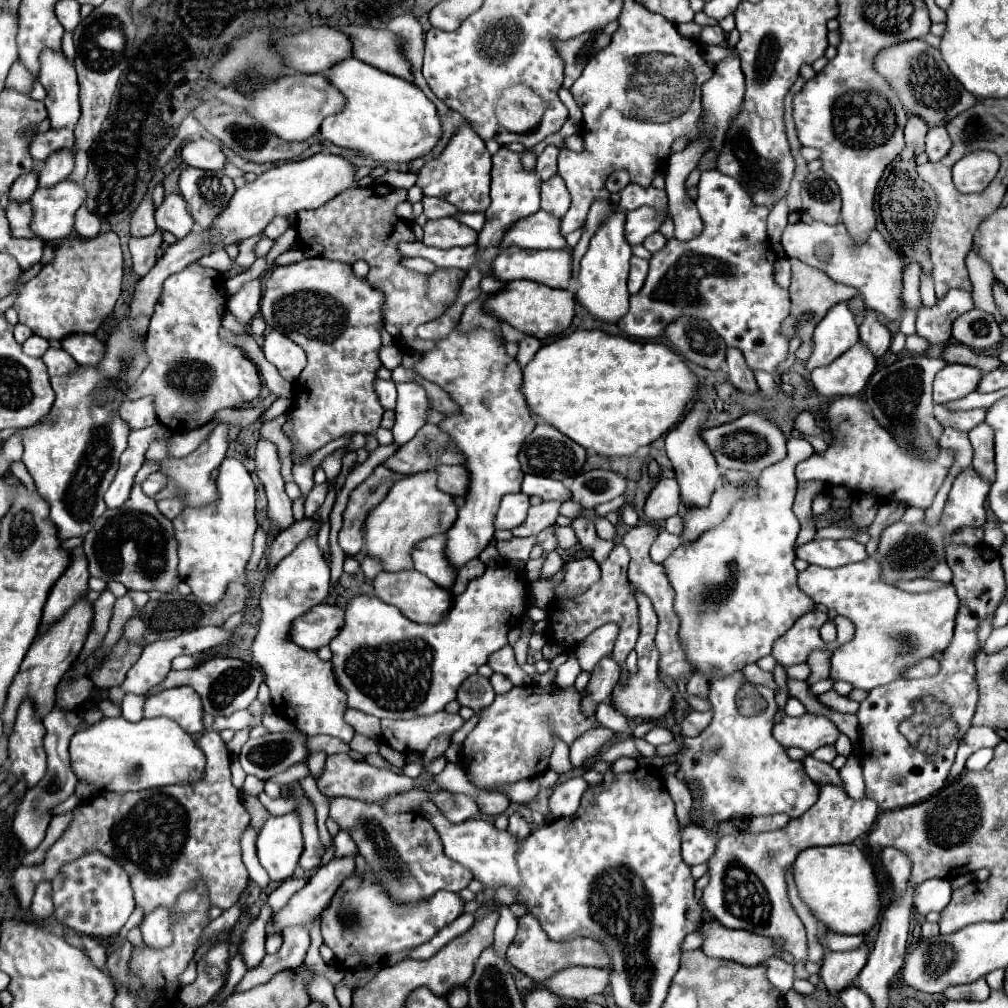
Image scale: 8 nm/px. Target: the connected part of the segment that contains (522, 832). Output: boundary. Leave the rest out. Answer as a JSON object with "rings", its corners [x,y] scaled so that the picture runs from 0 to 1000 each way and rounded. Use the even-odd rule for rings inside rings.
{"rings":[[[507,808],[505,810],[505,821],[503,823],[507,823],[507,827],[511,827],[515,833],[521,833],[525,827],[527,827],[527,821],[525,821],[525,817],[521,815],[521,812],[517,810],[517,808]]]}

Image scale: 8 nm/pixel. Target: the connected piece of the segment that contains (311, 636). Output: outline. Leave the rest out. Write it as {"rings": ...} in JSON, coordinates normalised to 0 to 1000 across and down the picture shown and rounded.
{"rings":[[[316,599],[297,611],[289,623],[289,635],[303,645],[324,641],[340,623],[342,605],[328,599]]]}

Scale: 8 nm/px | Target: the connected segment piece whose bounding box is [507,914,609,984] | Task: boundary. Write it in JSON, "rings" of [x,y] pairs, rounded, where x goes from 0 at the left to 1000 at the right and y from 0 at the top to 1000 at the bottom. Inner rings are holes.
{"rings":[[[527,907],[517,909],[513,915],[515,915],[513,929],[511,929],[509,937],[503,942],[503,952],[515,964],[519,964],[525,970],[529,970],[533,976],[543,972],[547,966],[551,966],[553,962],[559,962],[563,958],[570,958],[570,956],[588,958],[590,954],[604,954],[604,948],[600,946],[598,938],[594,938],[594,935],[590,935],[586,931],[570,931],[566,935],[549,935],[549,933],[545,933],[541,929],[541,925],[537,923],[535,915]]]}

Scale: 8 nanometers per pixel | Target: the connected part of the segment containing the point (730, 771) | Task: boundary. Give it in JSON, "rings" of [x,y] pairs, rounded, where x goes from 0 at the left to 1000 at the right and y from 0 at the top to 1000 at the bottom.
{"rings":[[[729,667],[723,671],[705,671],[703,696],[707,700],[705,718],[689,732],[672,732],[672,734],[678,734],[678,742],[670,748],[674,758],[672,772],[678,776],[693,774],[697,778],[695,794],[688,796],[688,808],[686,808],[688,815],[693,817],[695,806],[707,806],[709,812],[715,812],[715,813],[725,813],[727,808],[747,812],[747,810],[763,810],[773,806],[779,806],[785,812],[793,812],[797,806],[801,806],[805,798],[811,796],[813,782],[809,776],[805,776],[805,772],[801,772],[797,758],[787,756],[779,748],[779,742],[765,728],[767,710],[771,706],[767,685],[745,679],[743,675],[739,675],[737,667]]]}

